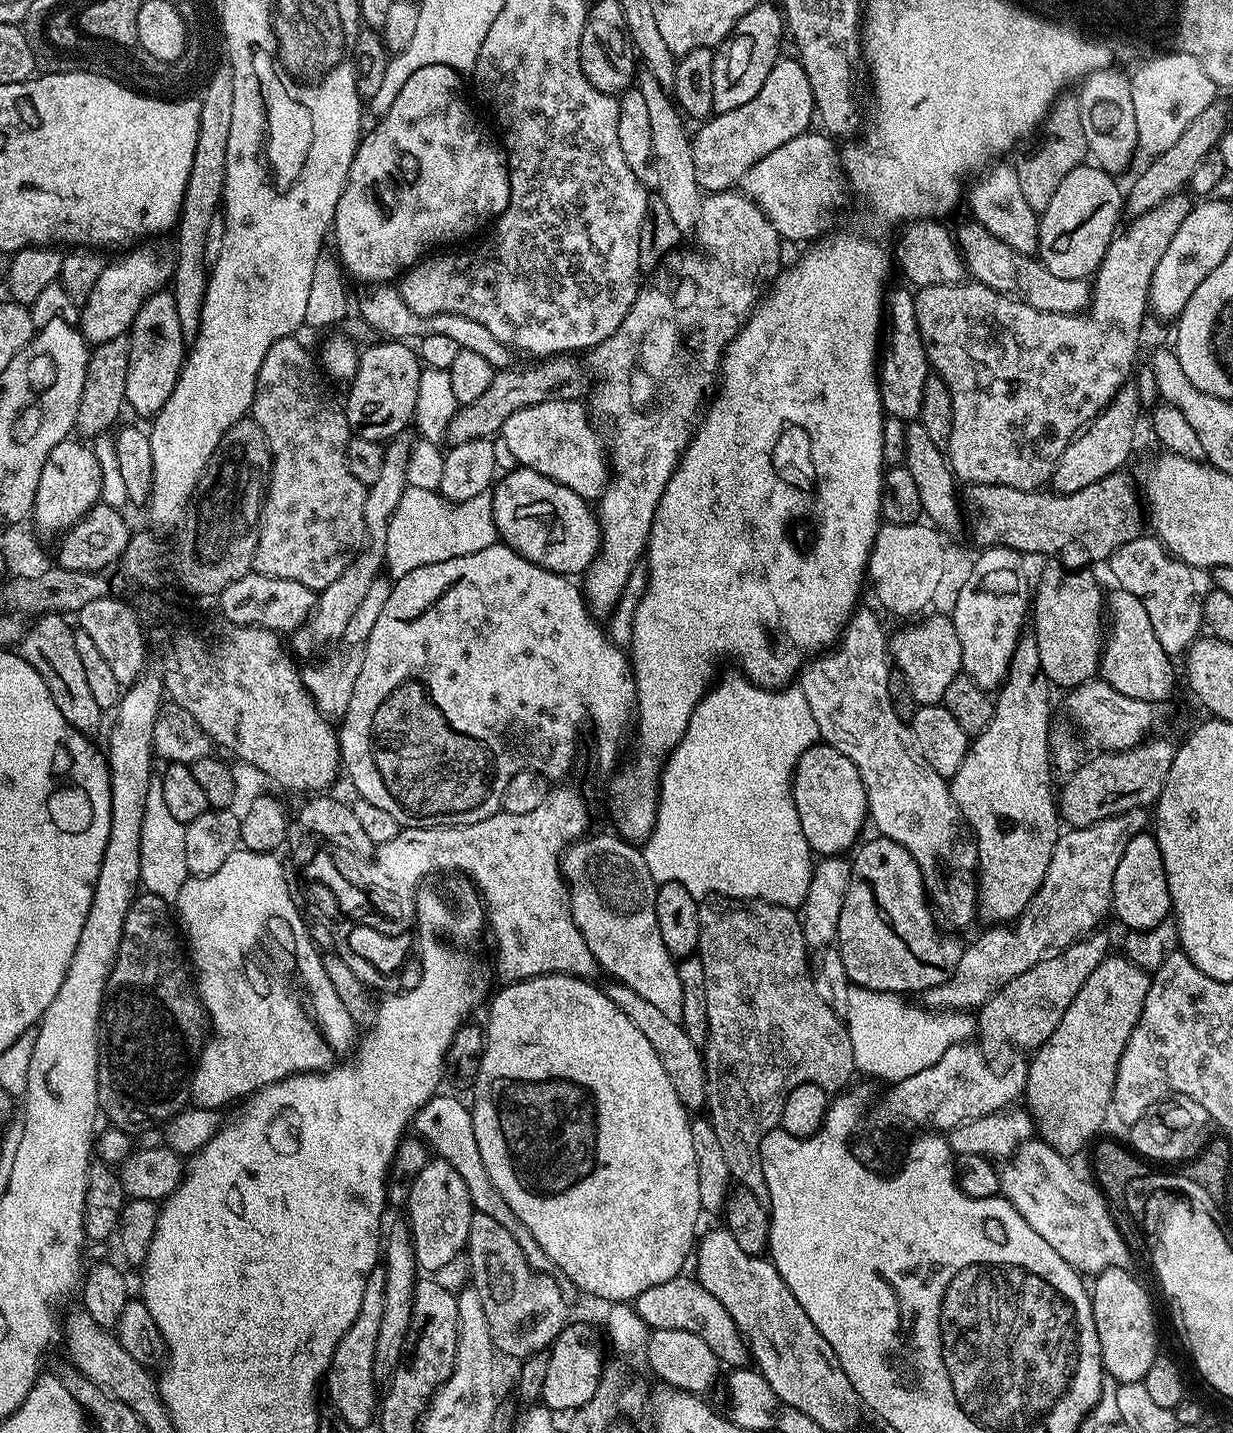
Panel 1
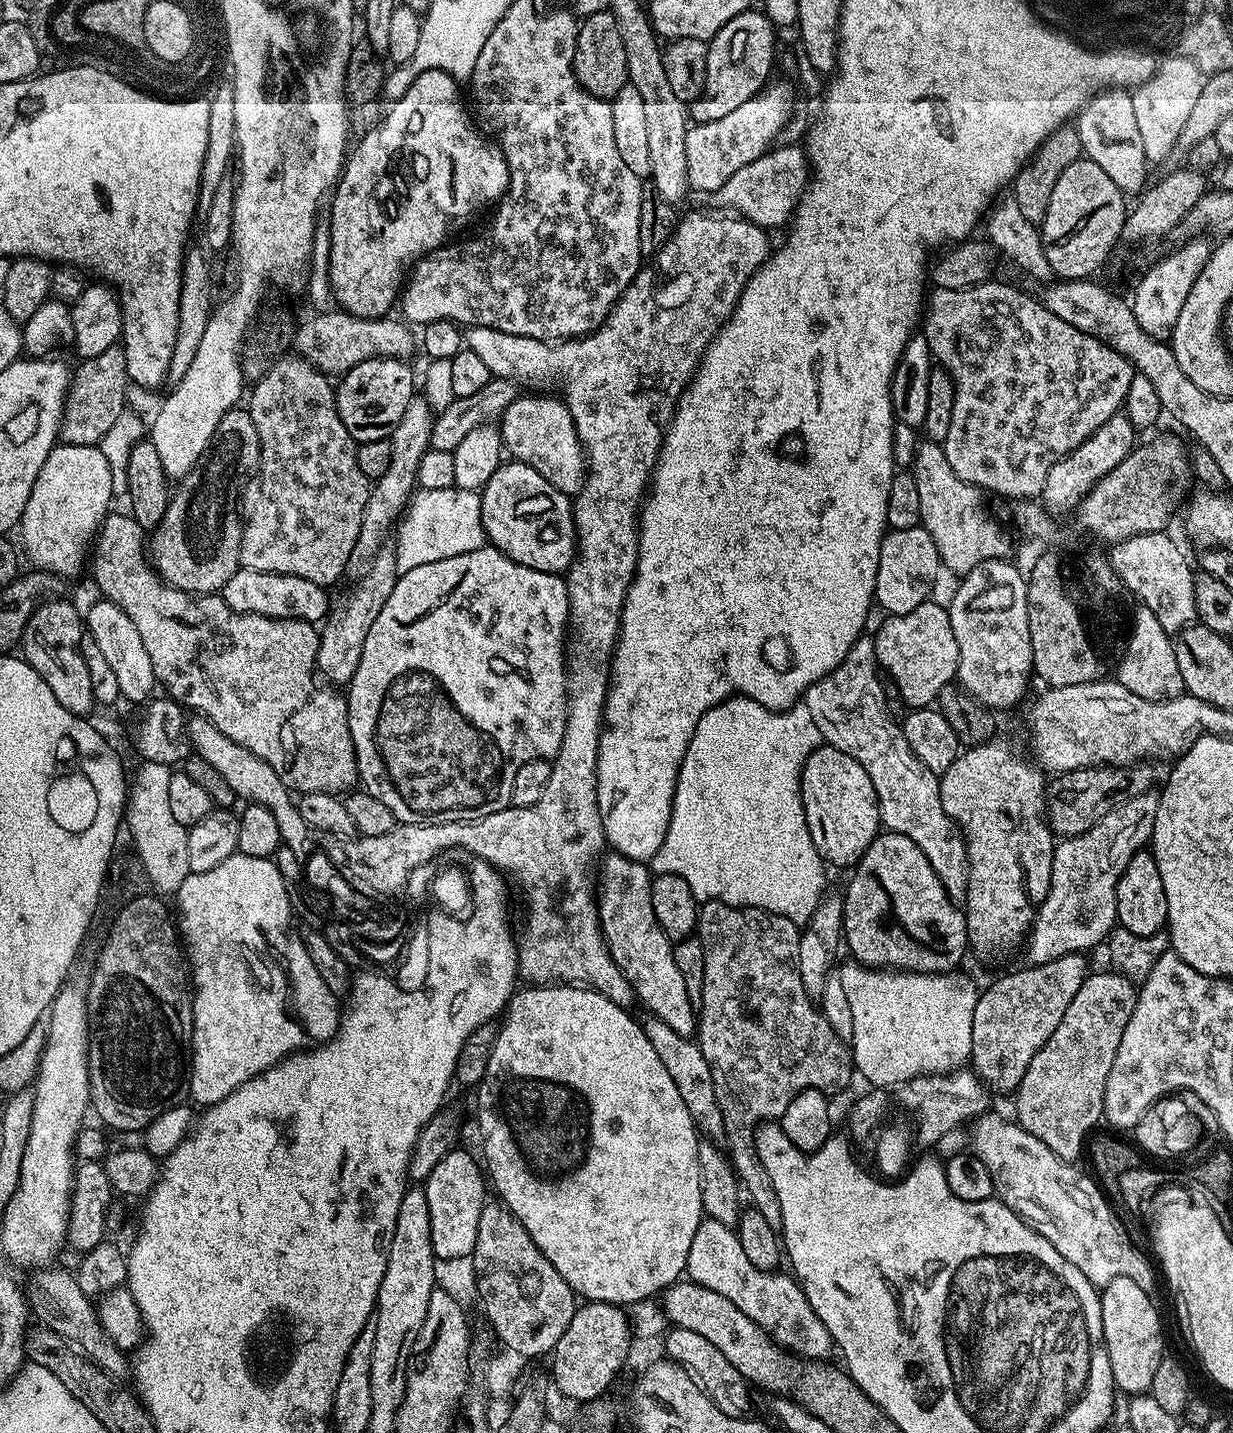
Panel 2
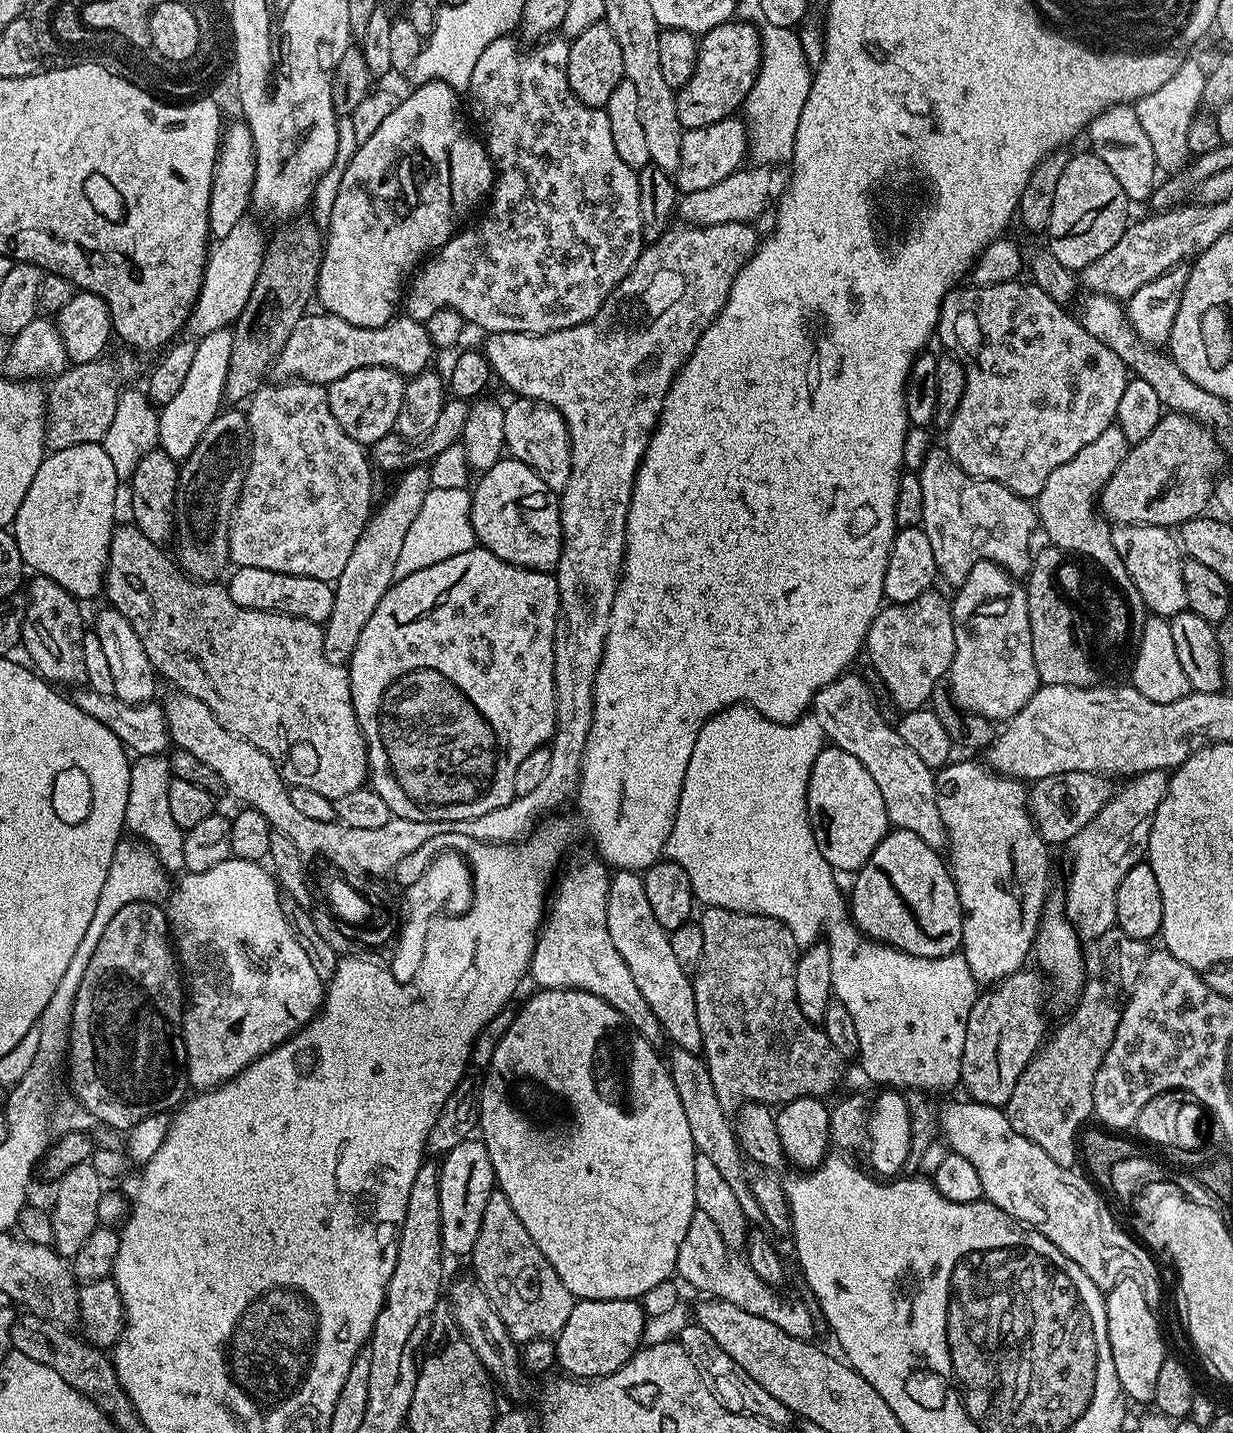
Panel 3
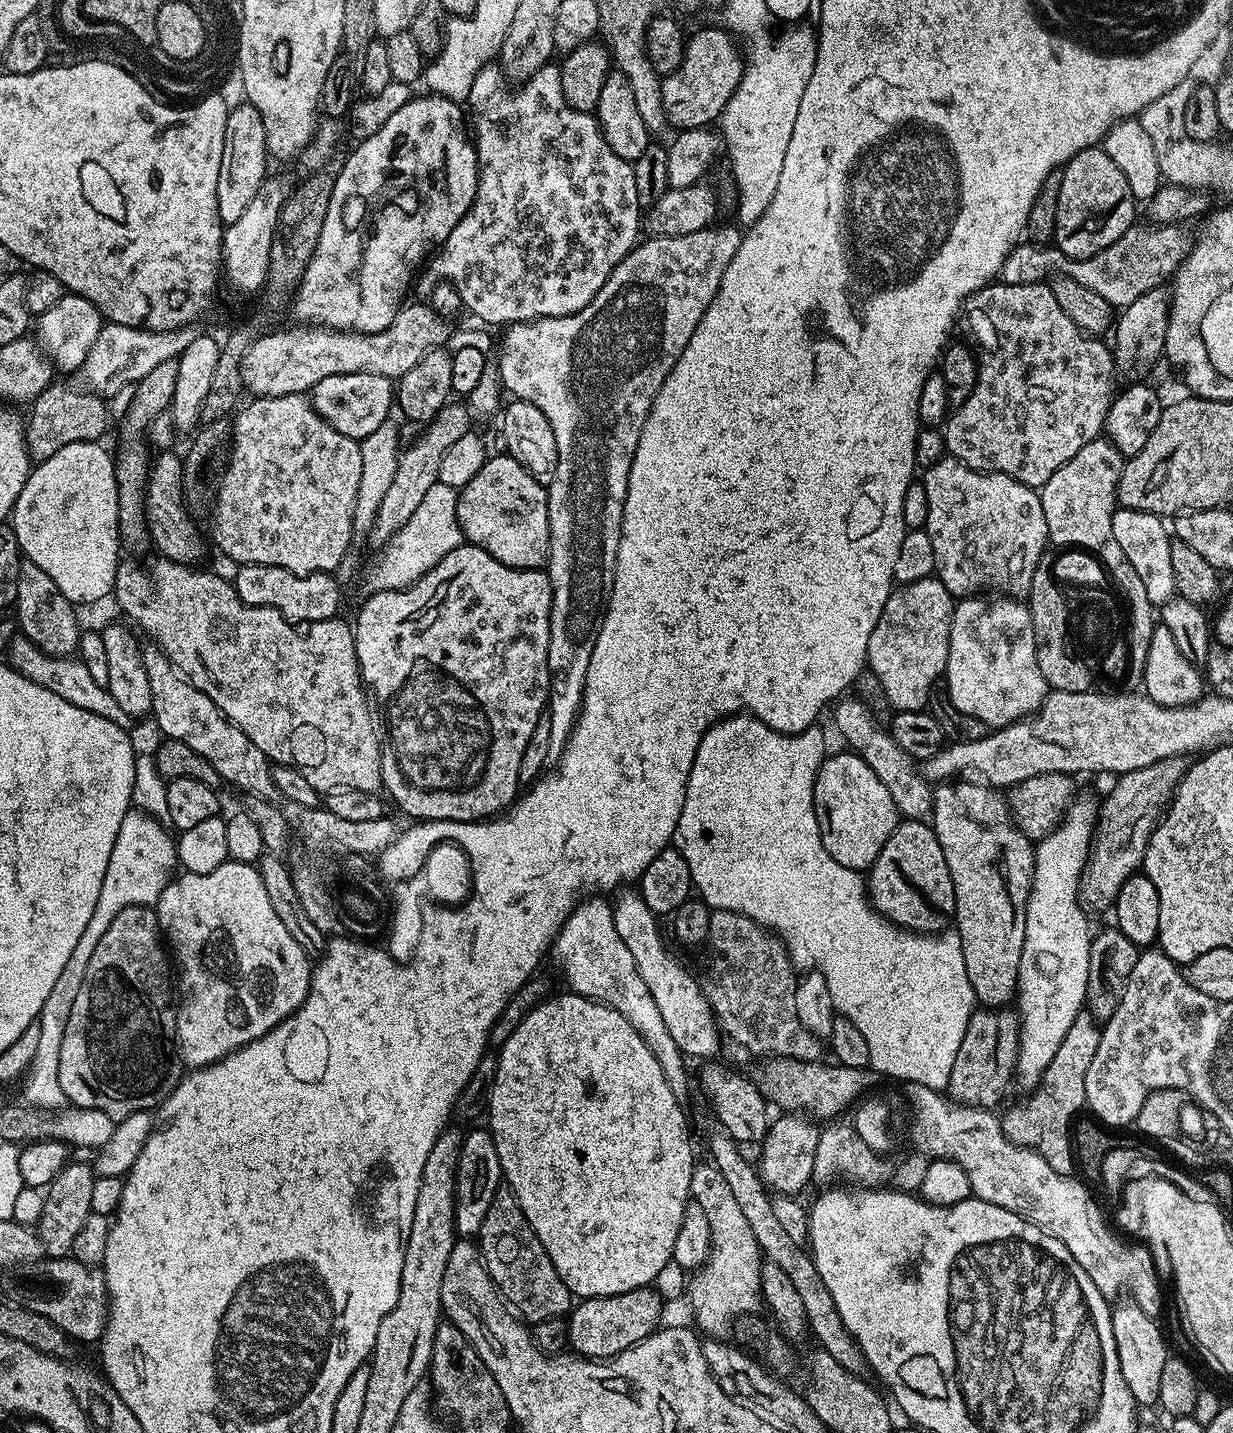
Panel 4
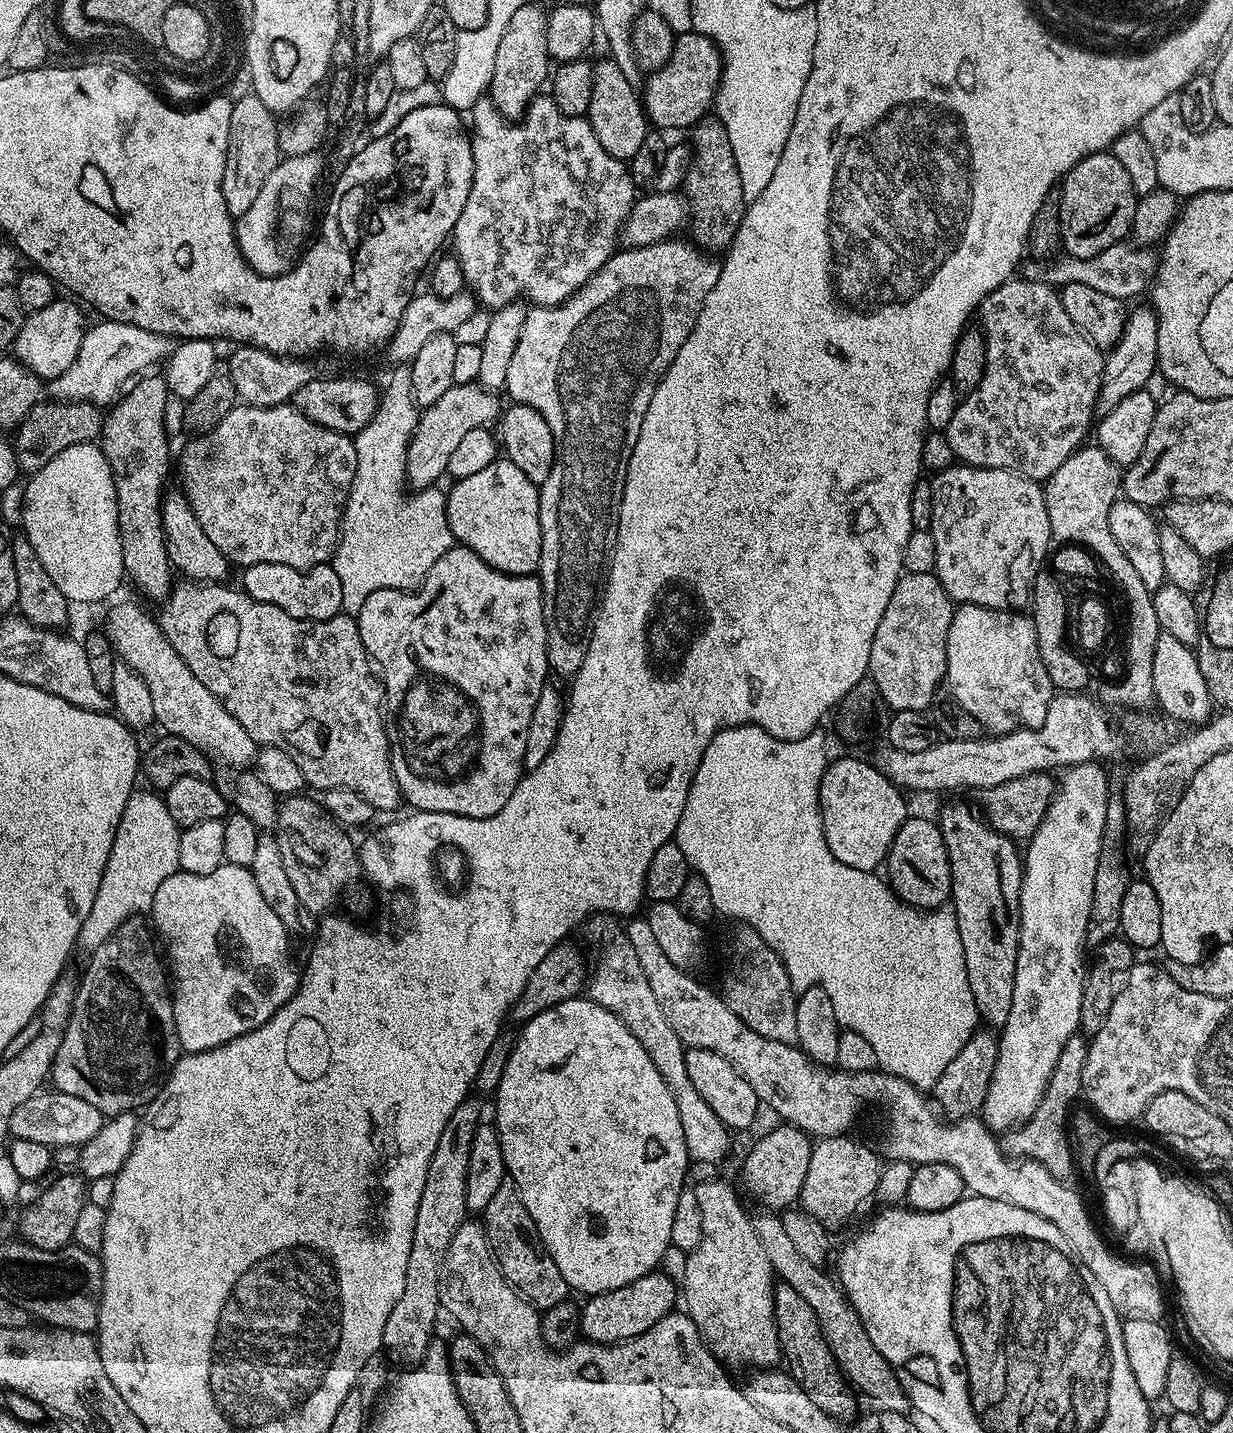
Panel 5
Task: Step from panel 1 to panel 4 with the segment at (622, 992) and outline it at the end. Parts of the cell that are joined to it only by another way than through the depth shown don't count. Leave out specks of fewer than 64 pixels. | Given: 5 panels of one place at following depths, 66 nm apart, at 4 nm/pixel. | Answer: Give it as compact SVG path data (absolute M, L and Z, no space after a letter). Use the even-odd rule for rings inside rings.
M715 1131L708 1136L708 1152L712 1155L709 1156L711 1163L715 1164L716 1169L722 1174L722 1178L726 1178L726 1183L730 1185L730 1190L734 1193L734 1198L746 1217L746 1222L750 1222L750 1230L754 1230L754 1238L758 1238L758 1246L763 1259L778 1262L778 1266L782 1266L782 1270L789 1276L794 1290L798 1290L802 1303L806 1305L808 1327L811 1335L813 1337L816 1335L817 1345L828 1351L830 1356L846 1371L863 1373L866 1365L862 1350L856 1345L856 1339L846 1330L846 1326L834 1306L834 1298L830 1298L830 1290L826 1290L811 1255L798 1242L792 1241L787 1236L785 1228L776 1221L769 1189L765 1188L763 1180L760 1179L757 1165L753 1161L751 1164L740 1153L741 1145L733 1140L729 1132Z

